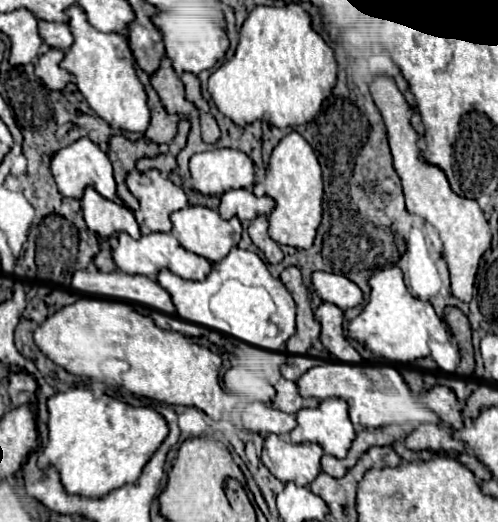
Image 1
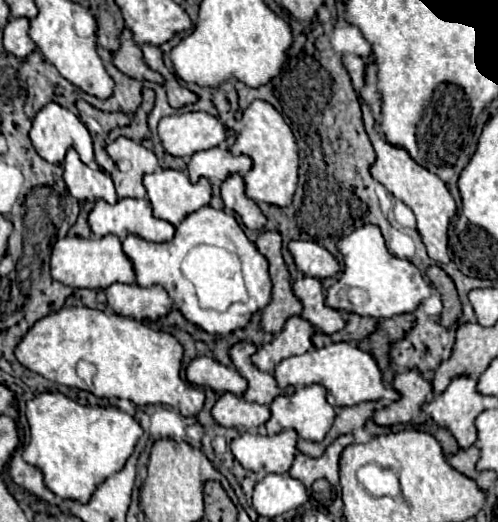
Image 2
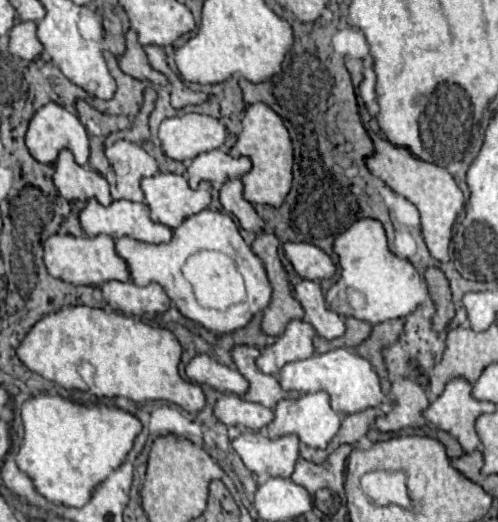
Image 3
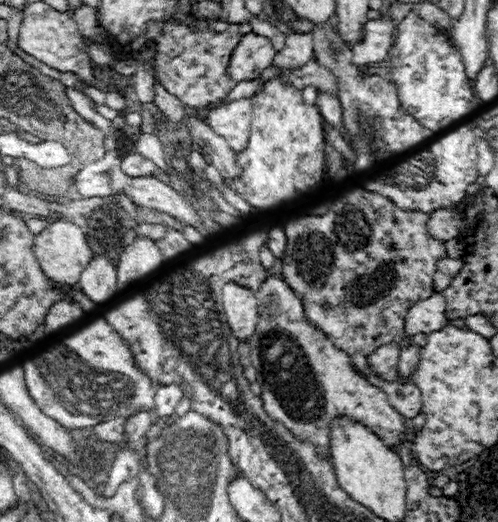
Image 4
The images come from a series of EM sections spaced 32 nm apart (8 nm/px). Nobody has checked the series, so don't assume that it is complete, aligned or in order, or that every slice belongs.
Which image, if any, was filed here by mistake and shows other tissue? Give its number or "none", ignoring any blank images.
4

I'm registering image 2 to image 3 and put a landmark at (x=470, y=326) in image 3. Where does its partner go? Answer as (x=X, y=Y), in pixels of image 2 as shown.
(x=479, y=321)

